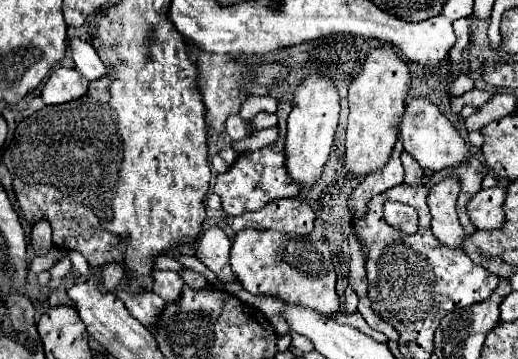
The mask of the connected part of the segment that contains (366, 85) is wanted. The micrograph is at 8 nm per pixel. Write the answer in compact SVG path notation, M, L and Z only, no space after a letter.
M381 47L369 53L363 71L349 85L349 123L345 141L345 167L357 177L365 179L377 169L385 167L393 145L399 135L399 119L403 115L405 99L409 91L409 67L407 63L389 47Z

